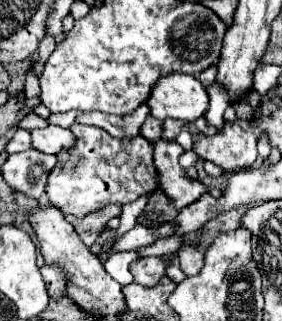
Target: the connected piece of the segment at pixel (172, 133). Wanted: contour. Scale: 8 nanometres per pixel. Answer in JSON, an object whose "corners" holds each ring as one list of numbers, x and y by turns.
{"corners":[[167,119,167,123,163,123,163,137,169,139,169,141,173,141,179,135,179,129,183,125,189,125,189,129,191,129,193,135,197,133,197,129,193,127,193,123,183,123,183,121,175,121,175,119]]}

